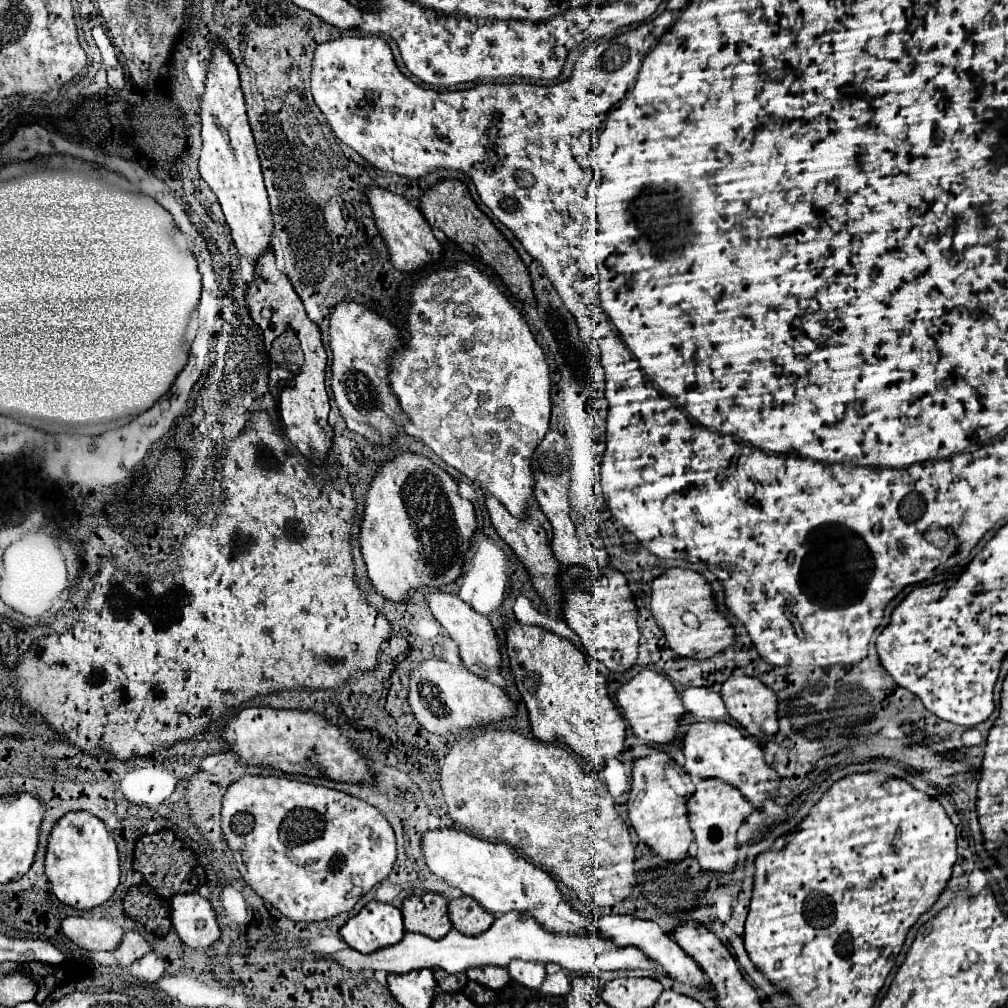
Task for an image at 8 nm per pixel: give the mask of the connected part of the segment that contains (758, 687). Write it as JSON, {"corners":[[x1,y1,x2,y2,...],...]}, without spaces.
{"corners":[[730,676,722,682,722,700,728,714,752,736,778,732,776,694,752,676]]}

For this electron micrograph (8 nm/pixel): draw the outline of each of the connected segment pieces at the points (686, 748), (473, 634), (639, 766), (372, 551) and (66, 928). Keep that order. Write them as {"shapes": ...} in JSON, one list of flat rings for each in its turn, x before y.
{"shapes":[[[692,722,688,724,686,734,682,736,682,752,684,752,684,768,692,778,720,778,732,786,736,786,752,804,760,808,762,802,778,792,780,776,764,762,762,750,756,742,744,736,736,726,728,722]],[[430,590,426,594,426,604,430,608,430,612,434,614,434,618,440,622,440,626,448,632,448,636,458,644,460,648,460,658,462,658,462,664,486,678,488,672,492,670,498,670,500,668,500,662,502,662,502,656,498,652,498,640,496,640,496,632,490,624,490,620,478,612,474,612,460,596,456,594,448,594,448,592,442,592,442,590]],[[650,748,650,752,646,756,640,756,634,760,632,764,632,788,628,792,628,818,638,834,638,838,648,844,664,862,678,862,682,858,688,856,688,846,694,840,692,830,688,826,688,818,686,818,686,798,690,798,690,792,694,792,694,782,690,780,690,776,686,774,686,770,676,764,666,752,658,750,658,748]],[[402,452,382,462,370,482,360,522,360,550,374,588,388,600,404,602,416,586,444,588,460,576,474,530,474,506,458,494,456,480,426,456]],[[70,916,62,920,62,932,80,948,86,950,116,950,124,930,108,918]]]}

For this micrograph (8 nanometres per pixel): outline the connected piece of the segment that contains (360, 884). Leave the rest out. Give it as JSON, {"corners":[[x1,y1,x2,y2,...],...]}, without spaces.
{"corners":[[242,776,236,780,222,802,222,832,244,880,292,920,312,922,350,912,362,894,390,874,396,862,394,830,374,806,340,790,288,778]]}

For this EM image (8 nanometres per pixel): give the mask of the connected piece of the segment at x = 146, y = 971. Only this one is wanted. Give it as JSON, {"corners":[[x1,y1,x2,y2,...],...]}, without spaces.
{"corners":[[150,952,142,958,138,958,138,962,134,962,130,968,132,976,142,982,158,982,162,978,164,970,166,970,166,958,158,956,156,952]]}

